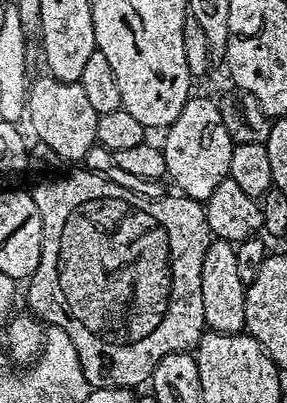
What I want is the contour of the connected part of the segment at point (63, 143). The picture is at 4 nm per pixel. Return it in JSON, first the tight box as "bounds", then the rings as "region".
{"bounds":[26,74,98,162],"region":[[[41,74],[36,81],[31,81],[28,90],[28,106],[26,109],[26,120],[32,123],[32,132],[53,152],[64,160],[78,160],[84,162],[87,152],[97,145],[98,118],[85,95],[83,86],[62,82],[58,78]]]}

